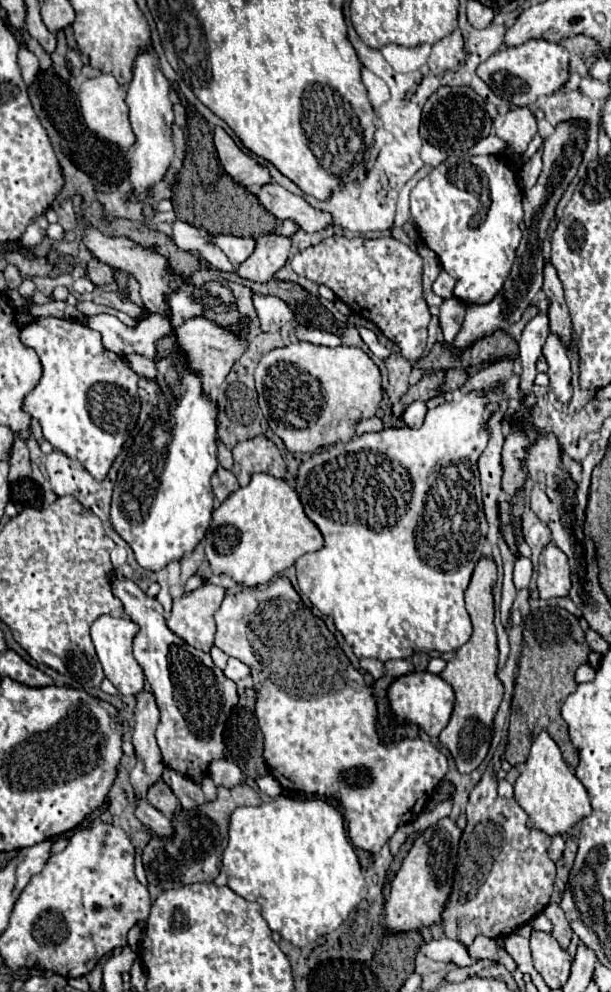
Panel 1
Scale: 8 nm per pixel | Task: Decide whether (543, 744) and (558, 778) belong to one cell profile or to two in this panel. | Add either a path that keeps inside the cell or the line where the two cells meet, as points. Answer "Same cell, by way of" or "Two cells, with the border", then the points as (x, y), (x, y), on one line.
Same cell, by way of (543, 766)

